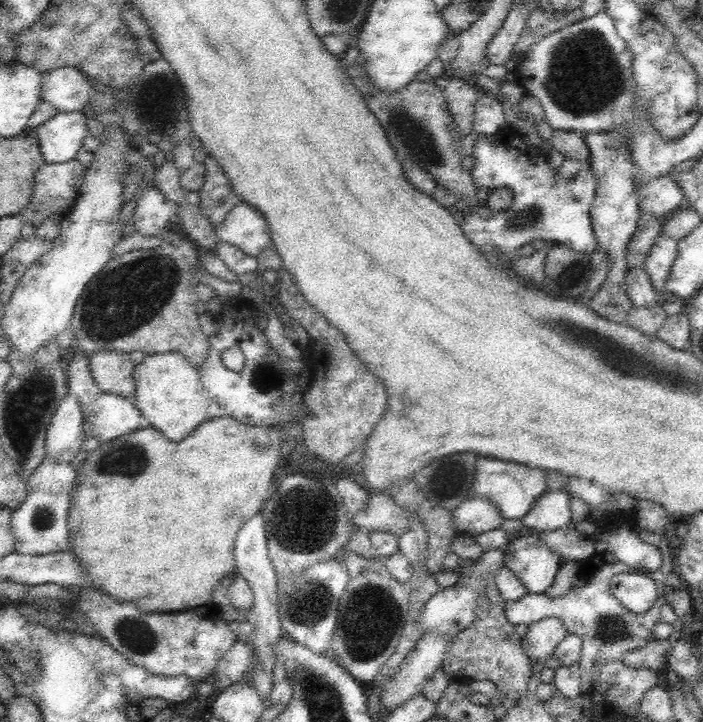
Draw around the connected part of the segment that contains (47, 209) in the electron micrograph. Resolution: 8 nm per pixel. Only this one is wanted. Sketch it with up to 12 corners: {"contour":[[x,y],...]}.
{"contour":[[78,160],[44,163],[35,172],[26,224],[59,223],[80,194]]}

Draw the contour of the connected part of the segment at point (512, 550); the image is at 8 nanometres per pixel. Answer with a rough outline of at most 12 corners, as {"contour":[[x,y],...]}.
{"contour":[[534,534],[514,536],[505,568],[544,593],[563,560]]}

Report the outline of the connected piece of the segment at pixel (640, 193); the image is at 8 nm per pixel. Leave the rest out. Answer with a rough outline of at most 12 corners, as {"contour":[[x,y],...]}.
{"contour":[[670,173],[638,185],[640,209],[669,216],[685,202]]}

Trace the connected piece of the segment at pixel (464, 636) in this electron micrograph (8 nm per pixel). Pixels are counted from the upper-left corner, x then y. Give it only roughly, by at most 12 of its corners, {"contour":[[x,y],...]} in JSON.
{"contour":[[502,607],[476,610],[441,670],[527,695],[530,657]]}

